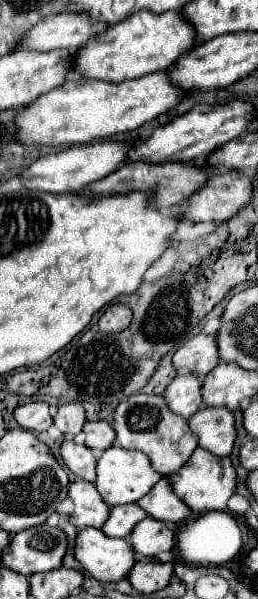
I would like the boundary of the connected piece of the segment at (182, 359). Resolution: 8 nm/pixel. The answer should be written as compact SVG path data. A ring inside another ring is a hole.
M194 335L190 337L172 357L176 369L186 369L206 377L218 361L218 337L216 335Z

